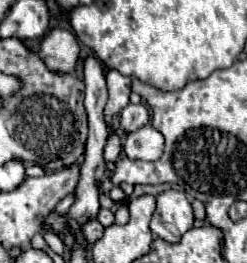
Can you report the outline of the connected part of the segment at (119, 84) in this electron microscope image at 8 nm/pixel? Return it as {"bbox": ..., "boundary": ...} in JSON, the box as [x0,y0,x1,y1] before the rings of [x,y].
{"bbox":[105,70,131,126],"boundary":[[[117,70],[107,72],[107,90],[109,90],[109,100],[105,106],[105,122],[111,126],[111,120],[115,114],[121,112],[123,106],[129,104],[129,94],[131,94],[131,78],[123,76]]]}

